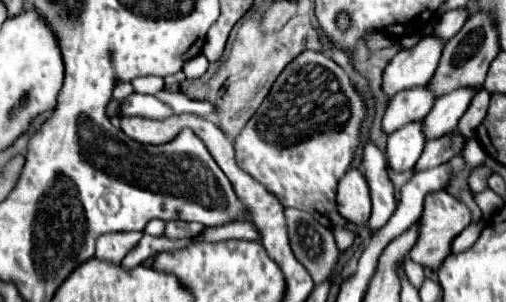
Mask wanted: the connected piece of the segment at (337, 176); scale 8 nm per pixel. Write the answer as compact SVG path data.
M308 49L286 65L260 109L252 115L252 119L234 141L238 167L254 177L260 185L264 185L284 207L300 207L302 211L316 215L316 219L324 223L324 227L330 227L334 231L340 251L346 251L352 245L354 231L346 229L346 219L342 219L336 211L336 185L348 171L354 159L354 151L360 145L358 127L364 115L364 101L352 87L346 71L322 51Z

